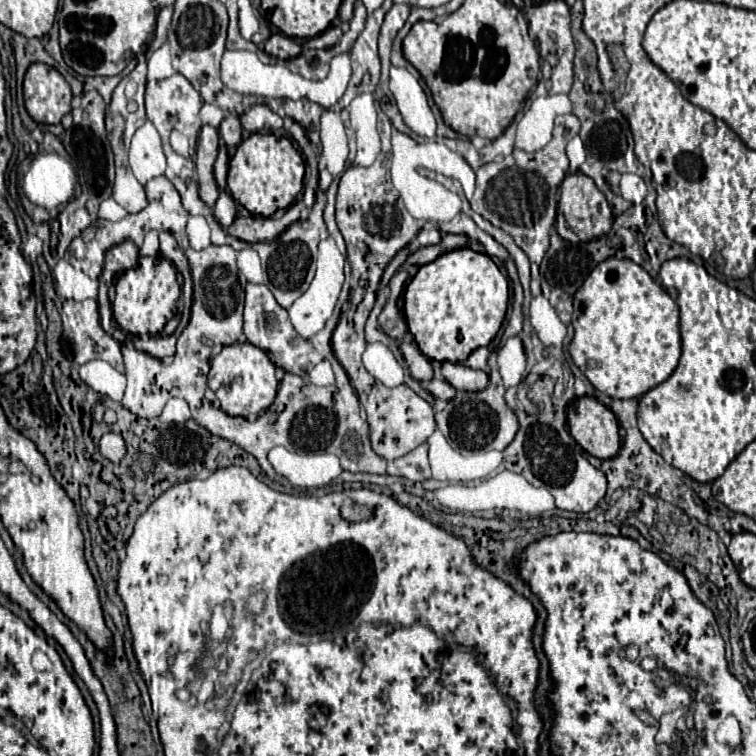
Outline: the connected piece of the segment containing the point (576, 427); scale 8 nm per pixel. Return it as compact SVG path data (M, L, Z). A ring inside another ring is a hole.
M574 398L568 406L568 428L574 440L594 458L610 460L618 456L618 420L610 408L596 398Z

